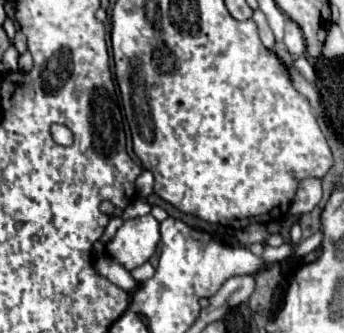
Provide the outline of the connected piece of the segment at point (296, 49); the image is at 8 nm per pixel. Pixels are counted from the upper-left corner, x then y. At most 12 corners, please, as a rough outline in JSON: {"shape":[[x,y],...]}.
{"shape":[[286,22],[284,44],[294,56],[304,56],[306,42],[300,26]]}

